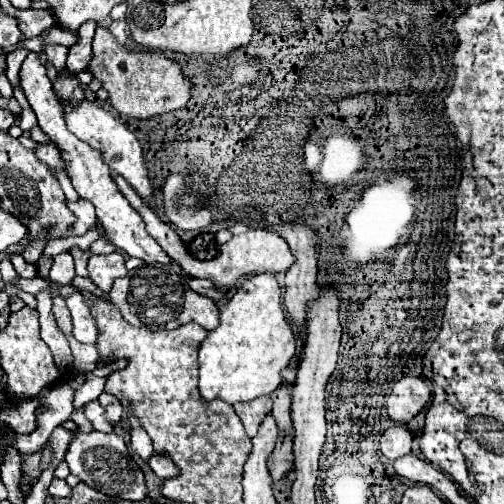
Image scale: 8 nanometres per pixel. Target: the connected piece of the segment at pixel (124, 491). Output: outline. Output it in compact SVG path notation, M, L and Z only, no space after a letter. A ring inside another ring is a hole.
M97 430L77 432L65 452L65 462L69 464L71 474L75 474L81 482L85 482L87 486L91 486L107 496L117 496L117 498L125 498L125 500L147 498L143 472L133 462L131 454L127 452L123 436L119 436L115 432L109 432L109 434L97 432Z

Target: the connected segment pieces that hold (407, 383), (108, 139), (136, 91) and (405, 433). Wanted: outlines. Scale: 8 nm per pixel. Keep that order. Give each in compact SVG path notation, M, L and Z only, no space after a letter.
M403 376L387 398L387 414L393 422L409 422L429 402L431 390L417 376Z
M83 100L77 108L67 106L65 112L67 112L65 122L67 122L69 132L73 132L79 140L87 142L91 148L99 150L103 154L105 164L113 172L121 174L133 186L133 190L143 198L143 202L149 204L155 198L155 194L153 194L153 186L151 186L151 180L149 180L149 174L147 174L147 168L145 168L145 162L143 162L143 148L141 148L137 136L95 102Z
M97 28L93 38L93 60L87 66L87 72L101 82L101 88L109 94L109 104L123 116L147 120L165 112L179 110L189 100L189 82L183 78L179 64L169 60L159 52L147 50L127 50L119 46L107 28Z
M395 424L381 434L379 448L385 458L397 460L399 456L405 456L411 452L411 442L413 442L413 434L405 426Z

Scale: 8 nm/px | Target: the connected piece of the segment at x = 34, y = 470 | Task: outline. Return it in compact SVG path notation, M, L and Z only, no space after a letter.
M23 454L23 492L29 492L29 484L31 482L37 482L39 478L39 454L31 454L31 456L25 456Z

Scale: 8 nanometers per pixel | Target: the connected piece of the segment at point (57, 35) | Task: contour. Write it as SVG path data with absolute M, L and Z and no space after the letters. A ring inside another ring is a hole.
M49 28L39 34L43 38L43 46L47 44L63 44L63 46L73 46L77 42L77 34L71 36L71 32L61 32L59 28Z

